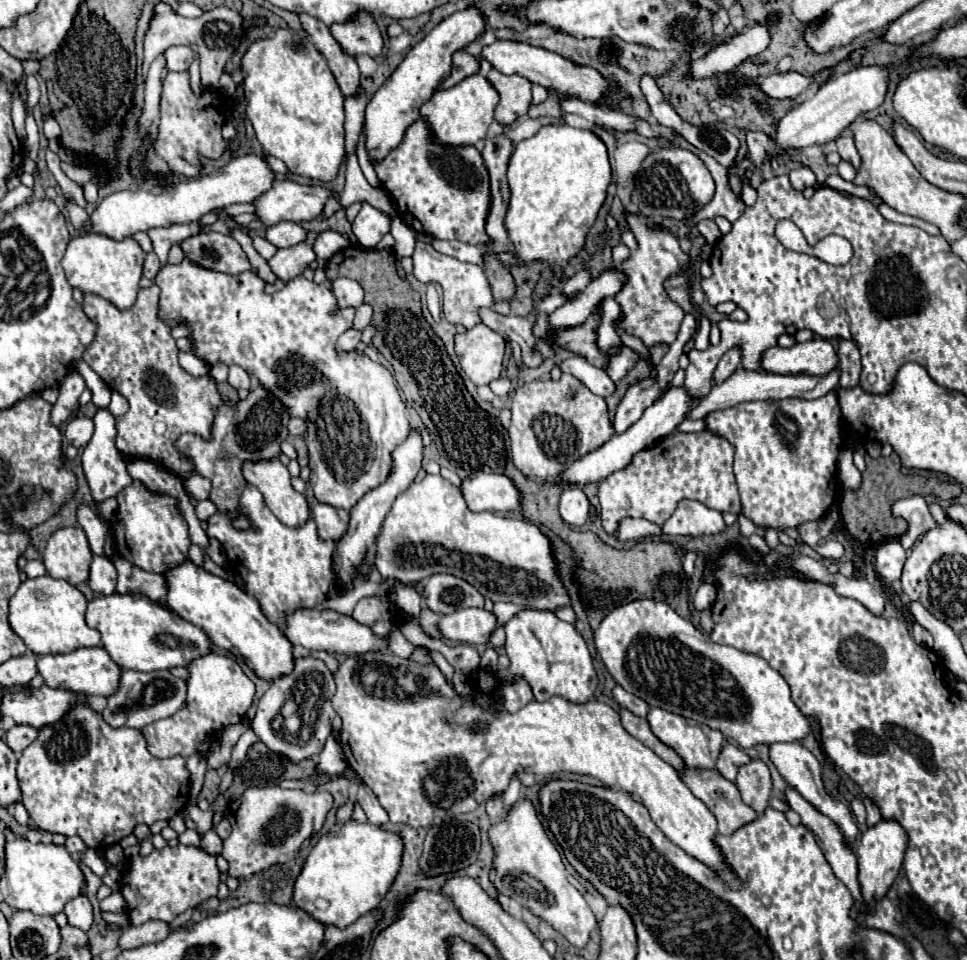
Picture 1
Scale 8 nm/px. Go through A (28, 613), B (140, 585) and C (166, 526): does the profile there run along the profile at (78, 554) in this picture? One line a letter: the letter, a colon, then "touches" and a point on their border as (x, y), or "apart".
A: touches (62, 579)
B: apart
C: apart

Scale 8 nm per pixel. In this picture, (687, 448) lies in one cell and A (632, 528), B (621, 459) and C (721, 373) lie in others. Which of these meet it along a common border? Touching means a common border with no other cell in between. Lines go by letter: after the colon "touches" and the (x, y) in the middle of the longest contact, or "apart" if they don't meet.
A: touches (635, 517)
B: touches (632, 459)
C: apart

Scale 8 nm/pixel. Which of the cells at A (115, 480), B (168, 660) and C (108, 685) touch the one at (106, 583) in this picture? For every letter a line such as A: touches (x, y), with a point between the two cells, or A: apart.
A: apart
B: touches (106, 594)
C: apart

